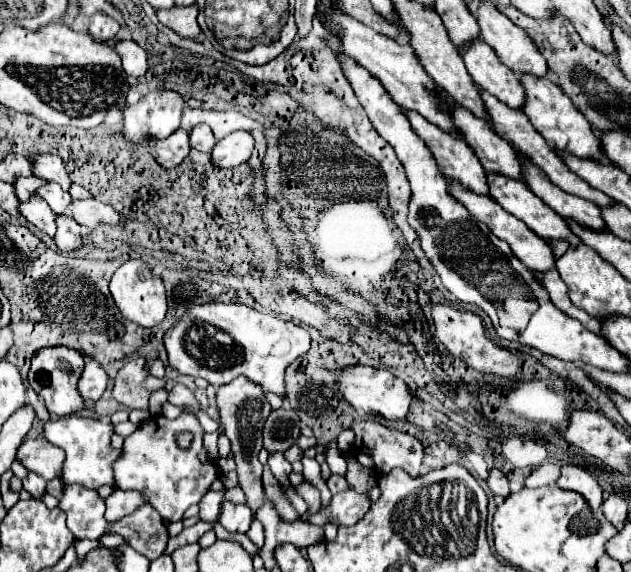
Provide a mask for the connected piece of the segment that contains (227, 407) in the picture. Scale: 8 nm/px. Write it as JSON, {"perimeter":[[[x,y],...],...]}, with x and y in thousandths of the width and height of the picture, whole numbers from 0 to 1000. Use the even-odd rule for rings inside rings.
{"perimeter":[[[380,657],[371,661],[368,668],[349,675],[342,699],[345,699],[345,720],[349,720],[345,741],[349,741],[352,755],[368,773],[368,797],[374,804],[374,825],[377,825],[380,853],[390,864],[390,881],[403,895],[406,888],[412,888],[422,878],[418,857],[415,857],[415,839],[412,839],[415,811],[409,808],[409,790],[415,787],[415,745],[418,745],[418,734],[425,731],[425,724],[431,720],[431,713],[418,696],[415,678],[409,678],[409,671],[396,671],[393,664],[384,664]],[[380,720],[384,720],[384,755],[380,755],[380,741],[377,741]]]}

